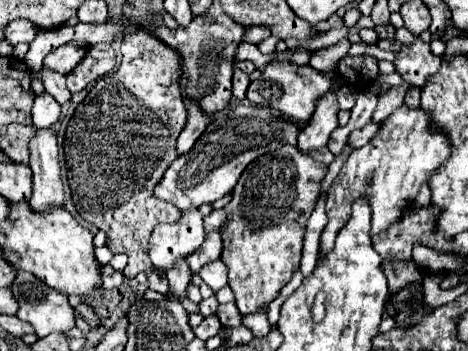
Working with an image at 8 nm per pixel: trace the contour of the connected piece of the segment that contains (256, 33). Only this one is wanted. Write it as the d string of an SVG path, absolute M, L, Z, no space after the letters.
M245 28L243 36L247 42L261 42L261 40L269 38L271 32L267 32L267 28Z

